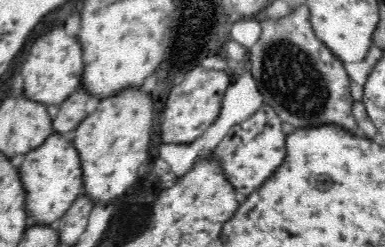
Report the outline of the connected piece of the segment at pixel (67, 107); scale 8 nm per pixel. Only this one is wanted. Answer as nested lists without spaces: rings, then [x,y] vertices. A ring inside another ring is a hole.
[[[79,86],[71,96],[59,107],[59,113],[53,119],[53,128],[57,132],[72,134],[73,130],[79,126],[83,118],[87,117],[86,106],[89,102],[89,92]]]

